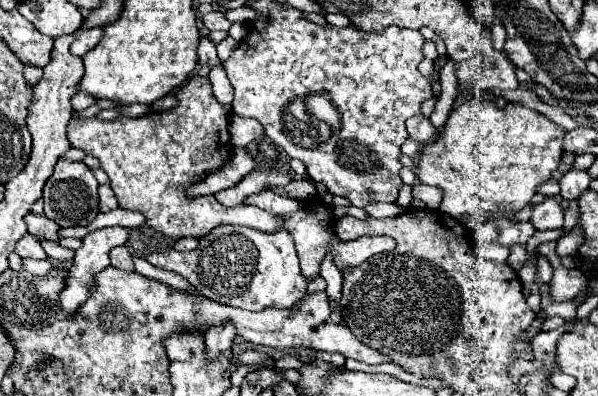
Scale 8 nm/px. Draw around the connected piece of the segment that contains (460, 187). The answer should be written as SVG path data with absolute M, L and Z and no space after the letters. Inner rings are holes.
M481 97L457 105L443 127L443 133L437 135L433 143L427 145L427 151L419 157L417 177L427 185L437 185L443 189L441 211L453 215L481 215L481 213L503 213L503 211L521 211L531 197L535 195L537 185L551 179L551 173L557 169L563 155L565 129L547 119L543 113L537 113L529 107L507 103L507 107L497 107L491 101Z

